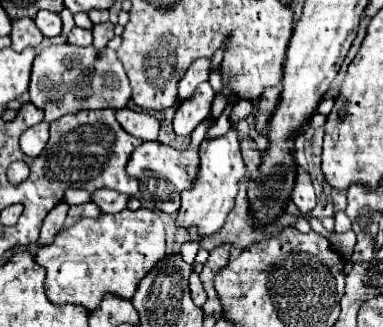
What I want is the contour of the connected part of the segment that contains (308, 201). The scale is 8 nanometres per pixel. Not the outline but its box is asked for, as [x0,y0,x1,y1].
[292,165,316,215]

